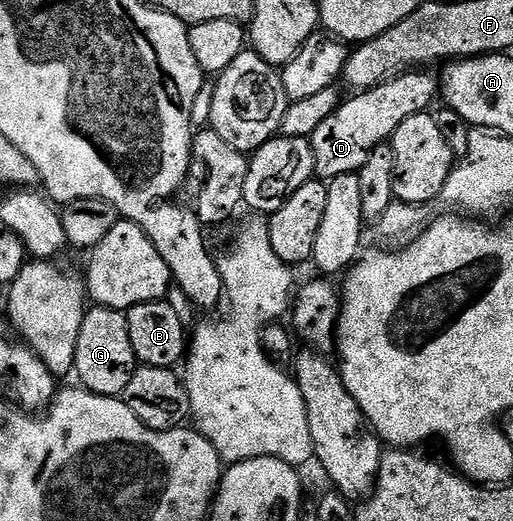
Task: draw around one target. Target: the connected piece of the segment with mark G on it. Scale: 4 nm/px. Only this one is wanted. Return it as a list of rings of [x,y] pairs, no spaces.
[[[89,308],[82,319],[82,331],[78,331],[74,373],[80,376],[79,384],[103,397],[120,397],[137,368],[125,314],[118,309]]]

